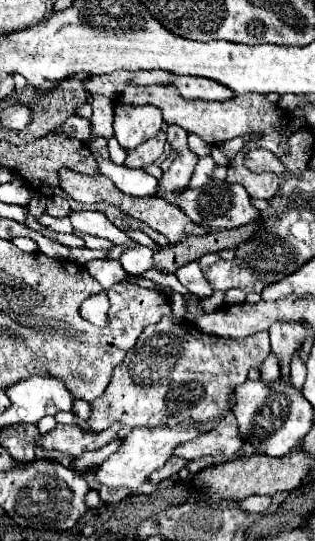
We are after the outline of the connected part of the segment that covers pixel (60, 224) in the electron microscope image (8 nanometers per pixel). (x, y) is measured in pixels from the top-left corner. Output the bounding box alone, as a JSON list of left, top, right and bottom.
[37,213,75,234]

